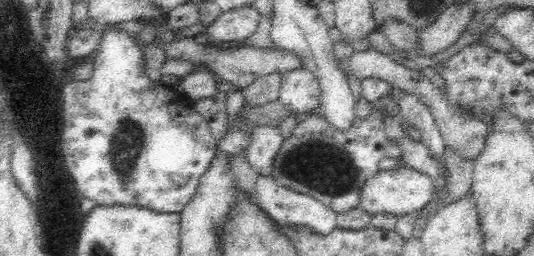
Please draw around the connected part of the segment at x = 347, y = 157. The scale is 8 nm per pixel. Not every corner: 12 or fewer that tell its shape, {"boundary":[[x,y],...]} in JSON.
{"boundary":[[383,115],[334,130],[298,120],[273,160],[273,179],[335,213],[359,209],[386,158]]}

